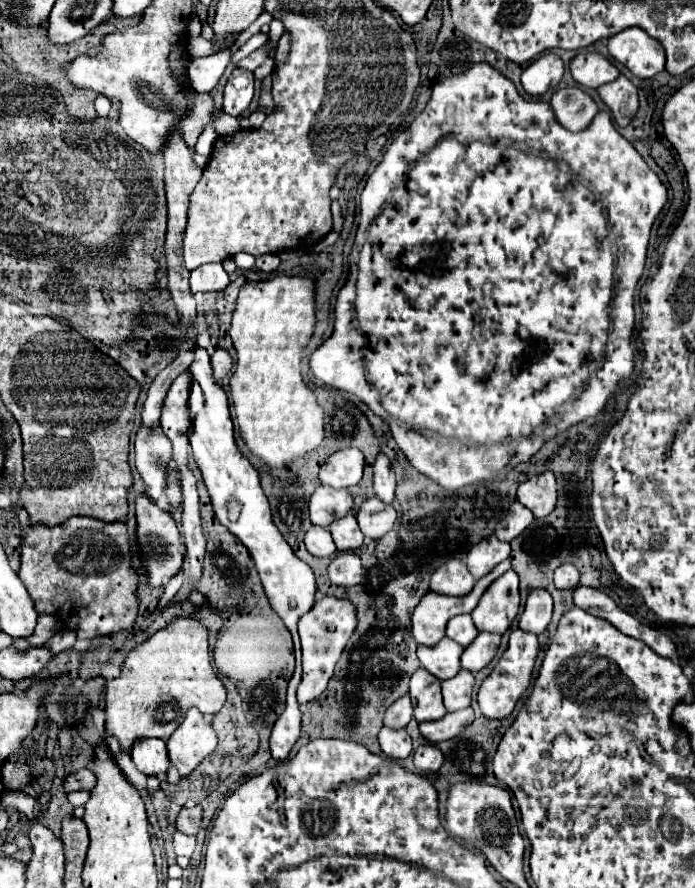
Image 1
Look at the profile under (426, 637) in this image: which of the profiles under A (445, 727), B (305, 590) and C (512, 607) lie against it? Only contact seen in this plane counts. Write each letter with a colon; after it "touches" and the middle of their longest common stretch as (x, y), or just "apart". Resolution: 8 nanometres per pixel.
A: apart
B: apart
C: touches (487, 587)

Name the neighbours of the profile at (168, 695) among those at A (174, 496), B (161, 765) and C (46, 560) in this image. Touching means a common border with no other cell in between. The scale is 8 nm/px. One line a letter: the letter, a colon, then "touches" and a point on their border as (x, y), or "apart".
A: apart
B: touches (143, 737)
C: apart

